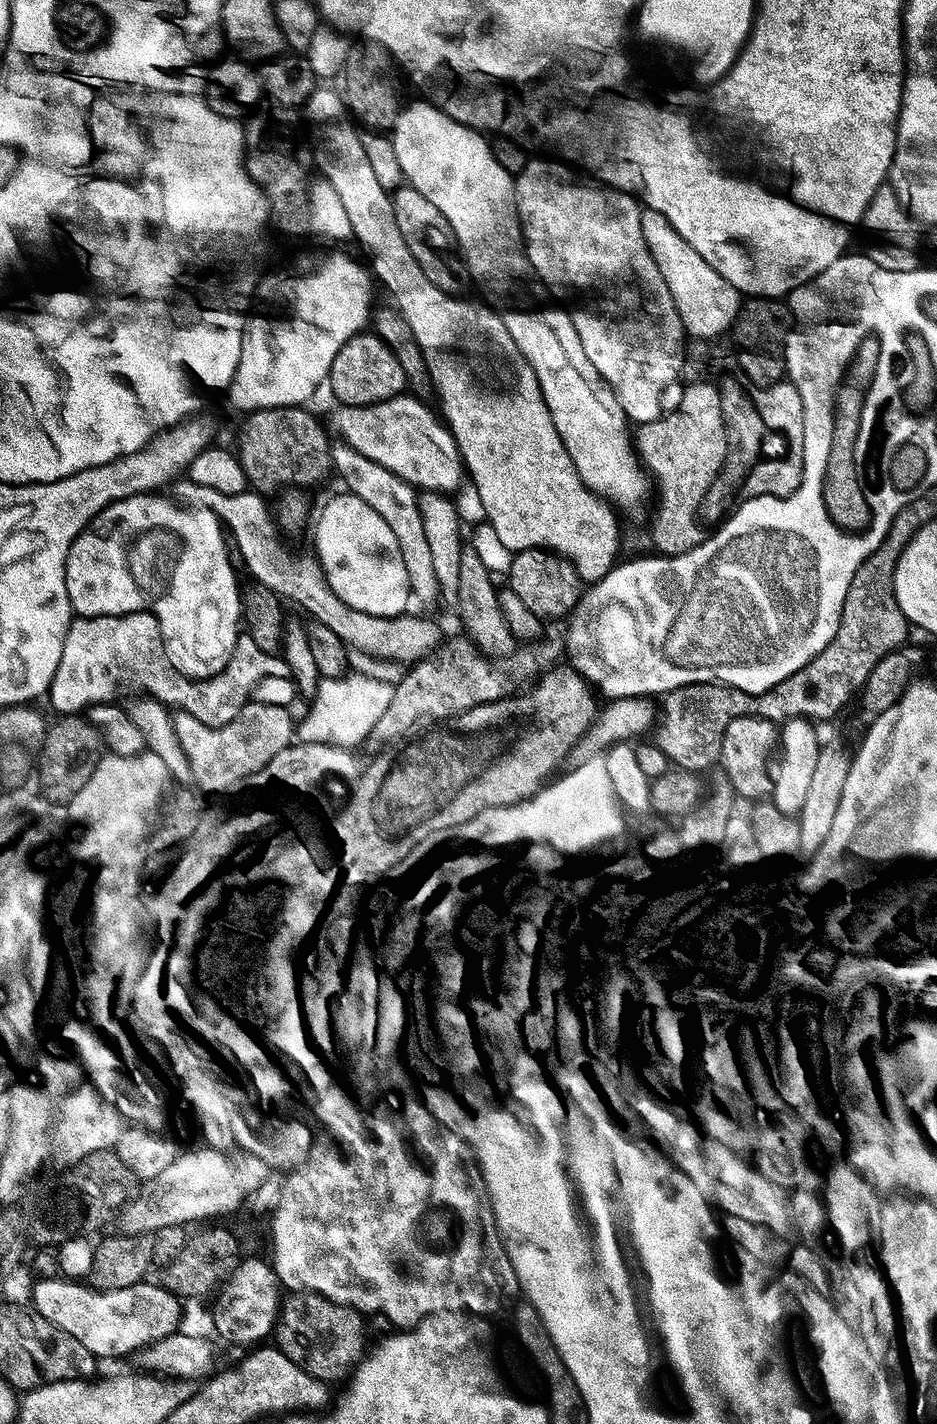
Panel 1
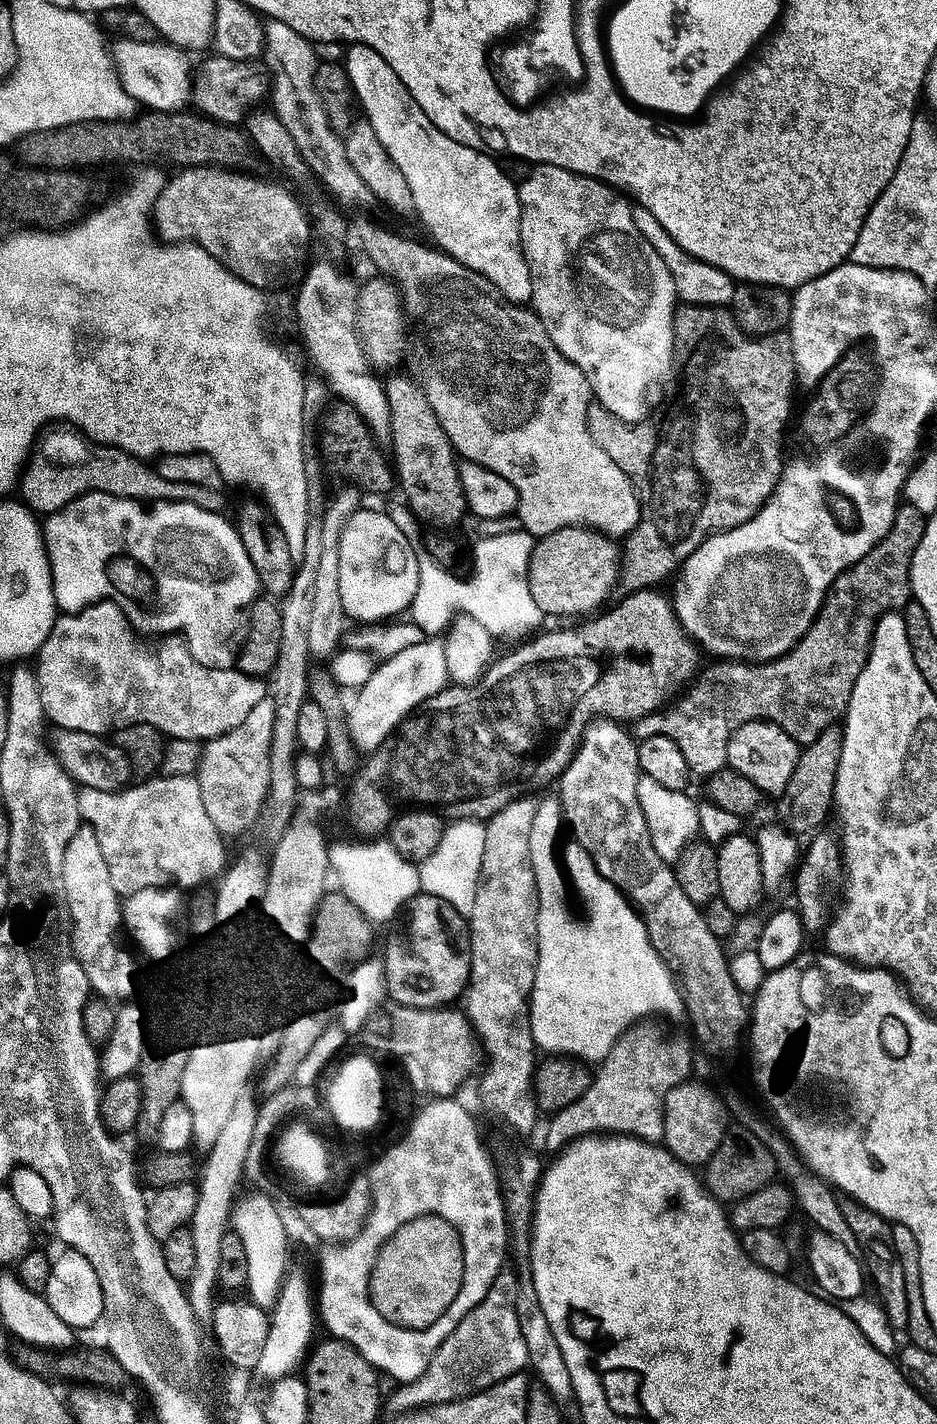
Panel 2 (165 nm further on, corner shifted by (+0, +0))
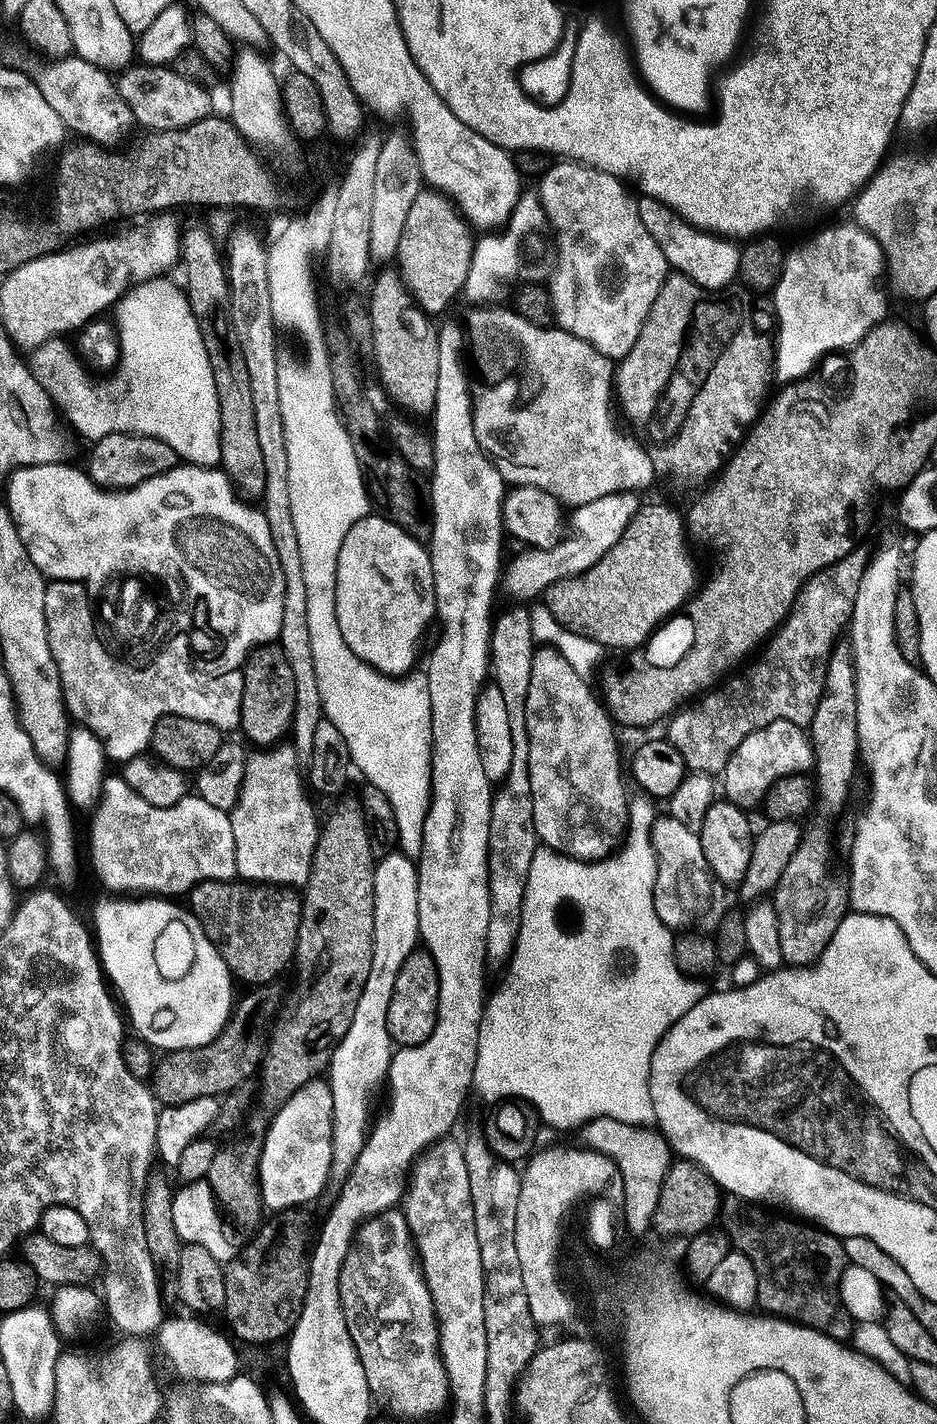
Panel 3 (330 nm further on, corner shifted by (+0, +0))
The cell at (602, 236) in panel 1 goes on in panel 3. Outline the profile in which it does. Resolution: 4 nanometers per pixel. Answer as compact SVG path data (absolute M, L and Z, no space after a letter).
M579 162L557 164L560 165L549 170L548 177L538 189L547 223L556 231L554 267L550 272L551 306L555 312L555 323L564 331L594 346L609 360L620 362L633 349L655 298L670 275L666 254L662 254L658 242L650 238L650 230L642 226L637 197L628 193L629 185L619 176L599 172Z

